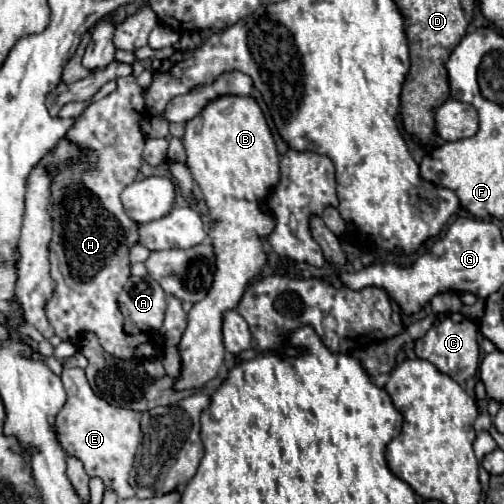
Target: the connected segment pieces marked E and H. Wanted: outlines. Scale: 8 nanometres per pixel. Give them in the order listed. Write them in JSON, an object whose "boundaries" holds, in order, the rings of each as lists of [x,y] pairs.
{"boundaries":[[[[63,369],[61,381],[67,389],[67,403],[55,417],[61,447],[83,461],[89,477],[101,477],[105,487],[111,487],[119,499],[135,497],[129,485],[129,471],[133,467],[135,451],[141,441],[141,413],[125,407],[115,407],[97,397],[85,377],[83,369]]],[[[133,75],[119,77],[117,89],[109,93],[105,99],[89,105],[89,109],[77,117],[77,123],[67,133],[67,139],[79,143],[85,149],[91,149],[93,153],[83,157],[81,163],[67,167],[55,175],[55,183],[51,187],[51,219],[53,219],[53,239],[51,239],[51,275],[57,283],[51,301],[47,303],[47,315],[51,325],[55,327],[55,333],[77,345],[77,335],[85,331],[93,331],[97,335],[103,349],[119,359],[153,359],[161,357],[163,353],[163,341],[155,333],[137,333],[129,335],[123,329],[123,315],[117,307],[117,297],[123,289],[123,283],[127,283],[131,275],[131,263],[129,263],[129,249],[139,241],[139,225],[127,217],[123,205],[121,205],[121,193],[123,189],[135,181],[139,169],[141,169],[141,153],[145,145],[145,135],[141,133],[141,121],[143,121],[143,107],[145,97],[143,89],[137,85],[137,79]]]]}

